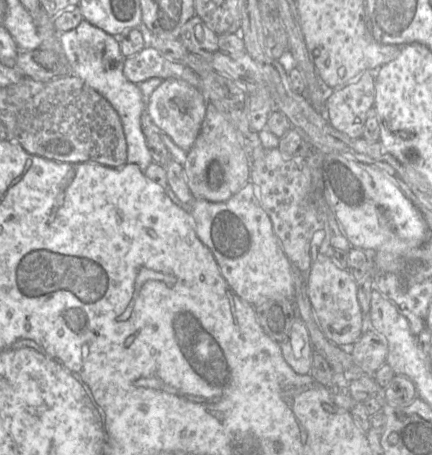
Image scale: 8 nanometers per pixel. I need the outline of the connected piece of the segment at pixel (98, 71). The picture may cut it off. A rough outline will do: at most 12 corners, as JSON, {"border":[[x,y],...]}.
{"border":[[84,19],[58,40],[72,73],[117,111],[127,162],[153,158],[141,114],[163,78],[123,73],[117,39]]}

